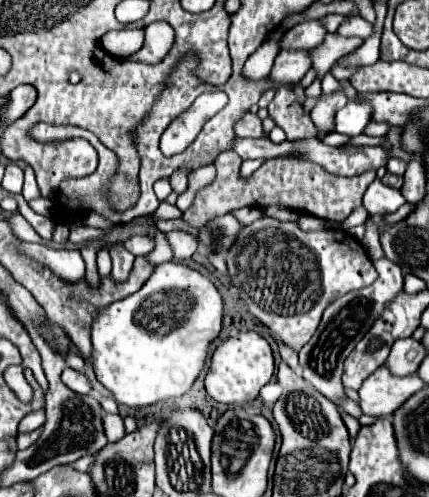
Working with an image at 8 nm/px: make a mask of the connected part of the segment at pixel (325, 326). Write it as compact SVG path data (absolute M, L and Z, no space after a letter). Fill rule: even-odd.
M388 258L374 260L374 268L378 272L378 280L368 288L348 292L342 298L334 300L326 308L316 334L298 352L304 380L308 380L318 392L328 396L334 404L338 404L340 396L344 396L344 386L342 386L342 378L340 378L342 362L354 350L354 346L362 340L362 336L368 332L368 328L372 326L372 320L376 320L376 316L380 316L380 308L384 308L384 304L388 300L392 300L392 296L396 296L404 284L404 274L402 274L400 266L392 264Z

